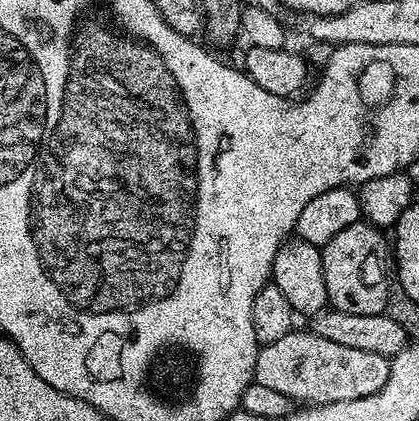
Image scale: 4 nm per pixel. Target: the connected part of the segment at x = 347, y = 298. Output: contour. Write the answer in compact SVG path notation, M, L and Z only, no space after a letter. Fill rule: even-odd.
M358 222L339 231L335 238L321 248L323 282L327 282L329 304L347 314L379 315L389 307L389 280L391 284L391 244L385 241L386 233L368 222Z

